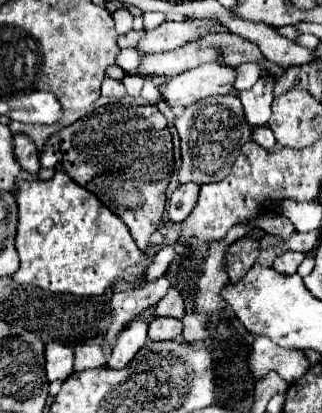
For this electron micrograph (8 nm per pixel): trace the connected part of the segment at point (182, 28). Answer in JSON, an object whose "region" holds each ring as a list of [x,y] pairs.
{"region":[[[192,20],[192,22],[162,22],[158,28],[144,32],[144,38],[138,42],[142,54],[174,50],[196,38],[196,32],[206,32],[212,26],[218,26],[216,20]]]}

